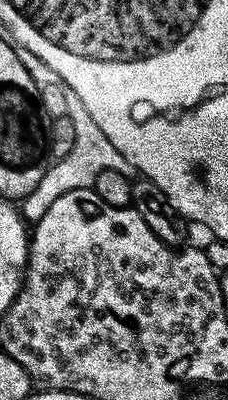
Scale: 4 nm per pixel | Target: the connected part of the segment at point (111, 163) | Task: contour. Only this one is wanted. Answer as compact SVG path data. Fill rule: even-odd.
M68 93L66 99L65 117L73 120L73 132L75 133L73 148L69 151L69 156L54 159L41 176L41 184L37 184L37 188L33 188L33 192L29 192L27 197L22 199L21 213L24 219L31 224L39 222L41 216L45 216L49 204L53 204L53 200L57 200L57 196L65 196L65 192L94 187L97 176L101 176L101 172L112 170L130 175L133 170L129 160L125 160L125 156L121 156L121 152L117 152L117 148L113 148L113 144L109 144L105 132L101 132L101 128L97 128L97 124L93 124L93 116L89 116L89 112L85 112L85 104L81 104L78 96Z

